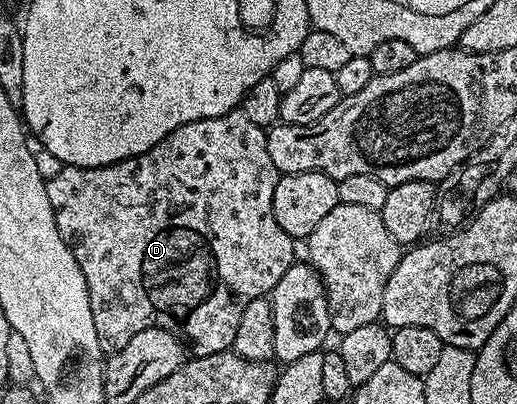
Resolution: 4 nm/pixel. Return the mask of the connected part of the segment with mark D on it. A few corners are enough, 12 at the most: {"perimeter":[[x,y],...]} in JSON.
{"perimeter":[[240,111],[46,183],[103,354],[193,356],[295,264]]}

